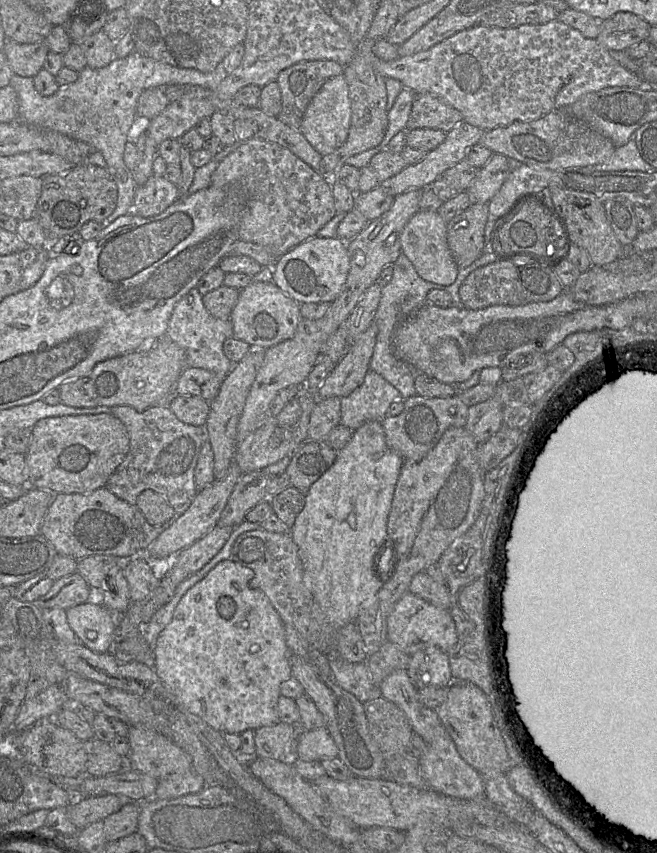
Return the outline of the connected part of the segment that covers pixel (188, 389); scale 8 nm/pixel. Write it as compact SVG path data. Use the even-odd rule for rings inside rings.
M185 367L174 391L180 395L193 395L211 402L217 395L224 378L206 369Z

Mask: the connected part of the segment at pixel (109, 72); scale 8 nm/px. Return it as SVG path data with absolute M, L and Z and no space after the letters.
M134 51L124 58L115 57L102 68L93 69L86 66L79 72L75 82L59 87L51 96L39 94L31 77L14 74L9 85L18 96L19 119L16 121L56 131L74 140L85 142L103 155L107 163L106 169L118 189L115 210L101 222L104 229L118 217L132 211L134 194L138 186L133 179L132 171L124 163L123 154L129 129L137 116L136 106L140 94L148 88L167 86L194 85L215 90L227 75L222 62L212 72L203 73L196 69L174 67Z

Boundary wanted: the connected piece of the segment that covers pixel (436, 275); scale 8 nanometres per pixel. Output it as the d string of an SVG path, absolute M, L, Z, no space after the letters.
M419 210L405 225L400 235L401 251L412 262L418 275L440 285L451 285L459 272L447 243L447 223L437 211Z

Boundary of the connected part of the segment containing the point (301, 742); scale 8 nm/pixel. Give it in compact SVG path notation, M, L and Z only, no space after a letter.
M326 727L312 729L299 736L296 757L320 762L338 757L338 748Z

